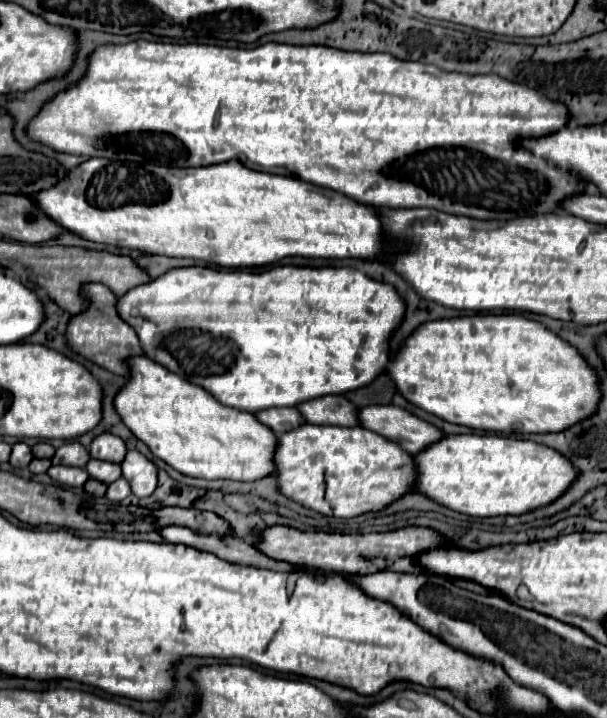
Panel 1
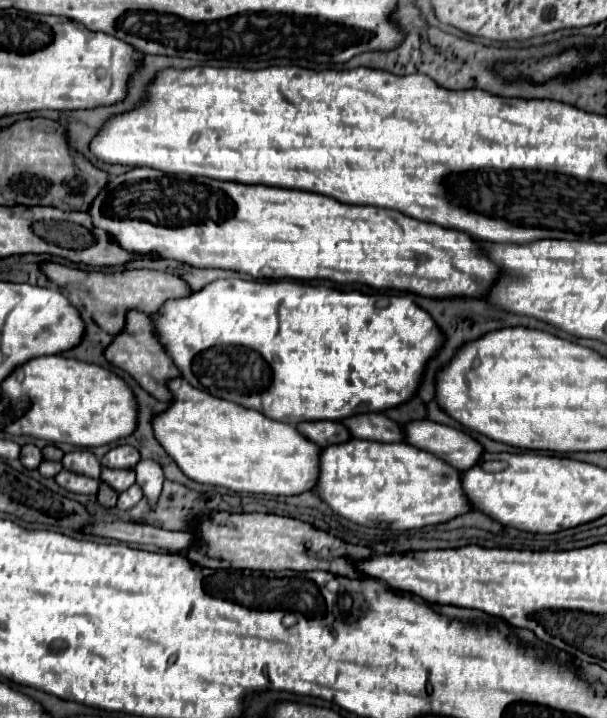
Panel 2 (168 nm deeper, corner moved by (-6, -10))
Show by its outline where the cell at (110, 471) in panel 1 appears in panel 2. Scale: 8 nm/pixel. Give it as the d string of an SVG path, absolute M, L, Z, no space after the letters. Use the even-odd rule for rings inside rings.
M102 468L102 478L100 480L110 484L118 492L124 492L124 490L128 490L136 482L136 474L134 474L134 470L110 470L110 468Z

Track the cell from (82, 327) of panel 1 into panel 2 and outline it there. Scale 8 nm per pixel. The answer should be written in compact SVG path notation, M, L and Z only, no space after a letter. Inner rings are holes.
M136 310L128 312L124 332L116 336L116 340L106 348L104 354L114 366L132 374L136 378L136 382L146 392L150 392L154 398L158 398L162 402L172 402L172 392L168 390L168 378L178 378L180 370L176 370L176 364L172 362L172 358L168 358L168 352L160 344L154 324L152 324L152 318L148 314L136 312Z

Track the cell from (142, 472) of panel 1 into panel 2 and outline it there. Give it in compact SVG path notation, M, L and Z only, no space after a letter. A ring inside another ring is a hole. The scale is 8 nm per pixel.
M140 460L136 464L136 482L142 486L144 496L150 500L150 504L156 504L162 484L164 484L164 472L156 460Z

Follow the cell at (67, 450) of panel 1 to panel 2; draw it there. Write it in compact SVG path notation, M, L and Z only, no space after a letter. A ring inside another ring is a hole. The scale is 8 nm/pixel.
M90 450L68 452L68 454L64 454L62 464L64 464L64 470L84 474L84 476L90 476L90 478L96 478L96 480L100 478L102 466L100 466L100 462L96 460L96 456Z

